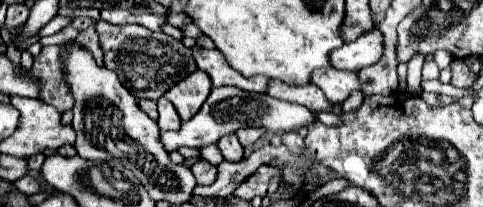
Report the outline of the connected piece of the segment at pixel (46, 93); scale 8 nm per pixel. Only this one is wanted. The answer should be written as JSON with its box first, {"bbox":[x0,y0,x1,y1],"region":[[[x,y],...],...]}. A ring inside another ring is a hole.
{"bbox":[29,46,75,113],"region":[[[43,46],[41,54],[35,56],[29,76],[41,85],[41,95],[45,103],[54,105],[60,113],[72,109],[75,101],[63,74],[61,46]]]}

